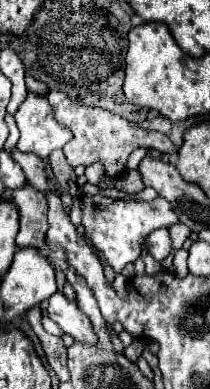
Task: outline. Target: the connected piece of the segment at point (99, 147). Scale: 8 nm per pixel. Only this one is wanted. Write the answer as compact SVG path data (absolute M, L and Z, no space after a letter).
M50 91L48 101L50 101L50 107L52 107L52 113L54 113L56 121L60 125L68 127L72 131L72 135L74 135L64 147L66 161L72 167L78 167L78 165L88 167L92 163L102 163L104 173L108 177L112 177L112 179L118 179L128 171L128 157L138 147L156 149L160 153L174 153L174 143L164 133L146 131L142 127L136 127L134 123L130 123L128 119L124 119L124 117L112 113L112 111L80 105L80 103L68 99L60 91Z

